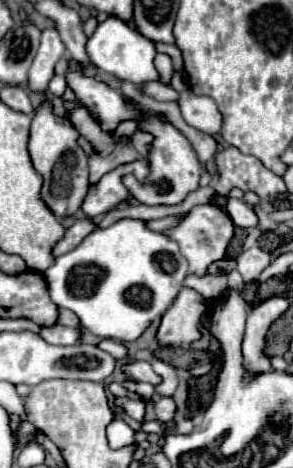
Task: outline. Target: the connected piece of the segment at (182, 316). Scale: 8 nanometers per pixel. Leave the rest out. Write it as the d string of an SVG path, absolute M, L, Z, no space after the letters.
M184 286L172 306L162 314L156 330L156 340L162 346L190 346L202 338L200 326L206 310L206 300L194 288Z

